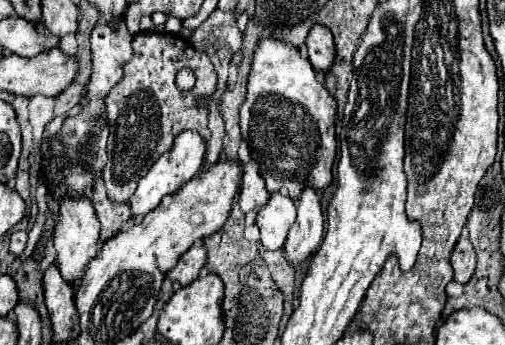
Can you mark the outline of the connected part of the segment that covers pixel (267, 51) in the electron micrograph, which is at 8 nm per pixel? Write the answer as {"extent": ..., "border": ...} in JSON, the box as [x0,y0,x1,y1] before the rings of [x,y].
{"extent":[240,25,336,201],"border":[[[314,25],[306,39],[306,47],[308,47],[310,61],[296,47],[292,47],[284,41],[262,39],[254,53],[252,71],[248,77],[248,95],[246,95],[244,105],[240,107],[242,137],[248,143],[250,153],[254,155],[254,161],[260,167],[260,175],[264,177],[268,191],[270,193],[282,191],[286,185],[292,201],[298,201],[298,197],[302,195],[302,189],[306,189],[306,185],[310,185],[316,191],[330,187],[332,165],[334,165],[334,157],[336,157],[336,133],[334,133],[336,101],[324,89],[324,85],[318,83],[316,73],[314,73],[314,69],[316,69],[322,75],[326,75],[330,71],[330,65],[334,65],[334,37],[326,27]]]}

